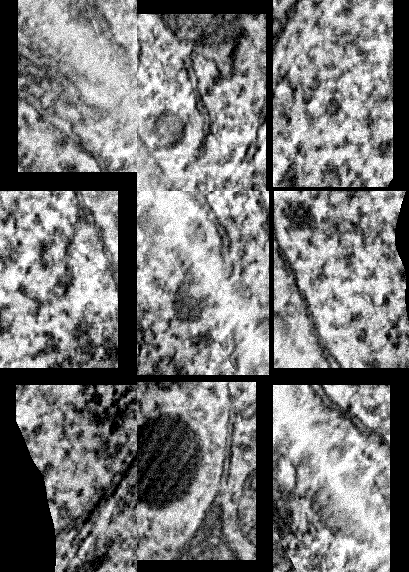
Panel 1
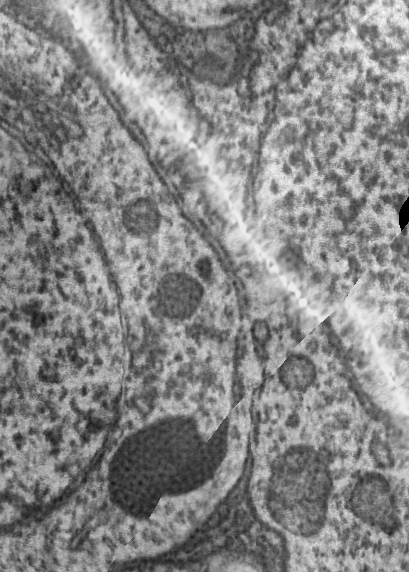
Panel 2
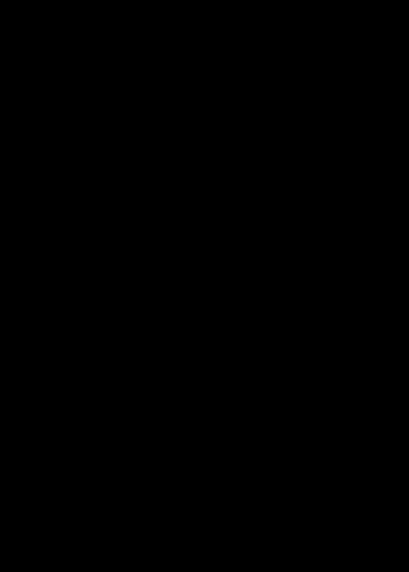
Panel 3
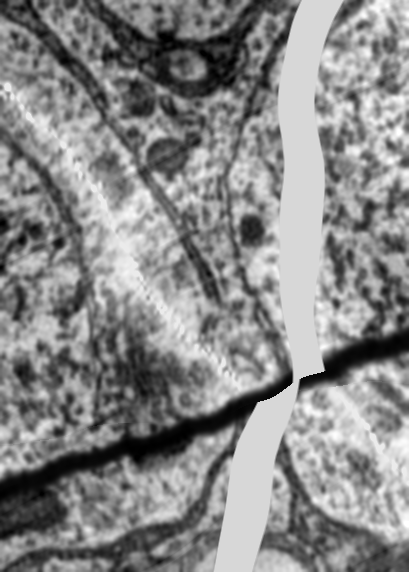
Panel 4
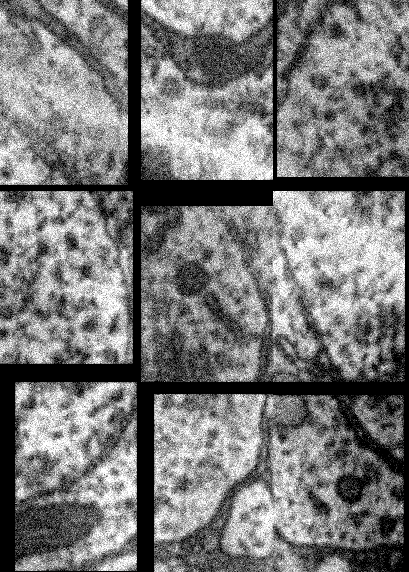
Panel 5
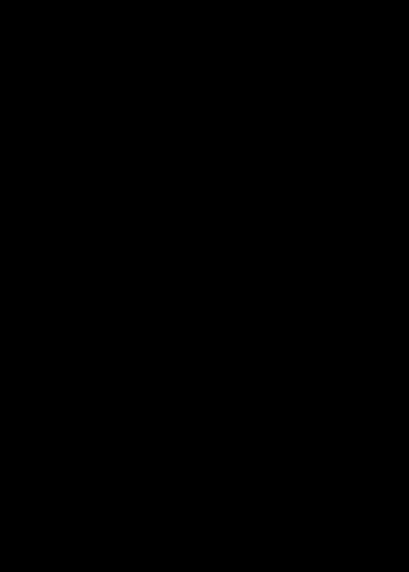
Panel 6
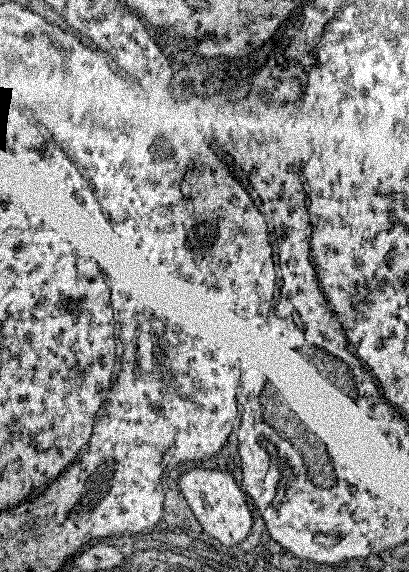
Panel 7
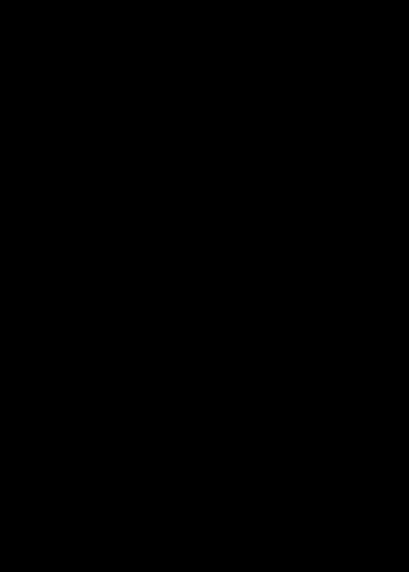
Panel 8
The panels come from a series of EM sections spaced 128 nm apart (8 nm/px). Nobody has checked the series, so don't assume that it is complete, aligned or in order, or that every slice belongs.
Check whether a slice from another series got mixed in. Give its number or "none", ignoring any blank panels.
none

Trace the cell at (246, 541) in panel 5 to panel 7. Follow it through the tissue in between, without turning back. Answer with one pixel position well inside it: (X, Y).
(221, 509)

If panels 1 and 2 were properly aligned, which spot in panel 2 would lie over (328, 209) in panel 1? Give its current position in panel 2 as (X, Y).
(323, 250)

